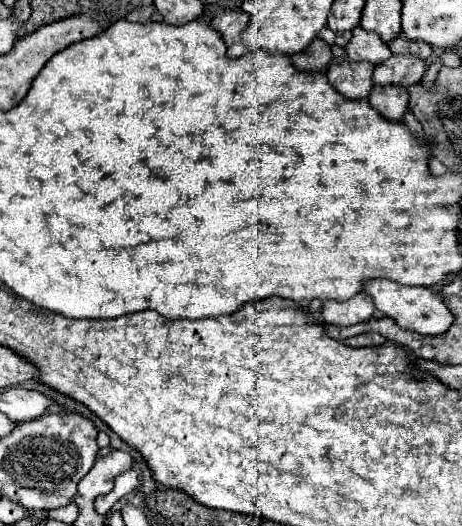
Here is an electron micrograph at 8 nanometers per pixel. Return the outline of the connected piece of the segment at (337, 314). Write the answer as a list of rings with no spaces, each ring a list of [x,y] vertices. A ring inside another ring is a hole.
[[[357,293],[347,301],[323,301],[321,307],[323,321],[335,327],[357,325],[373,315],[375,315],[375,307],[367,293]]]

